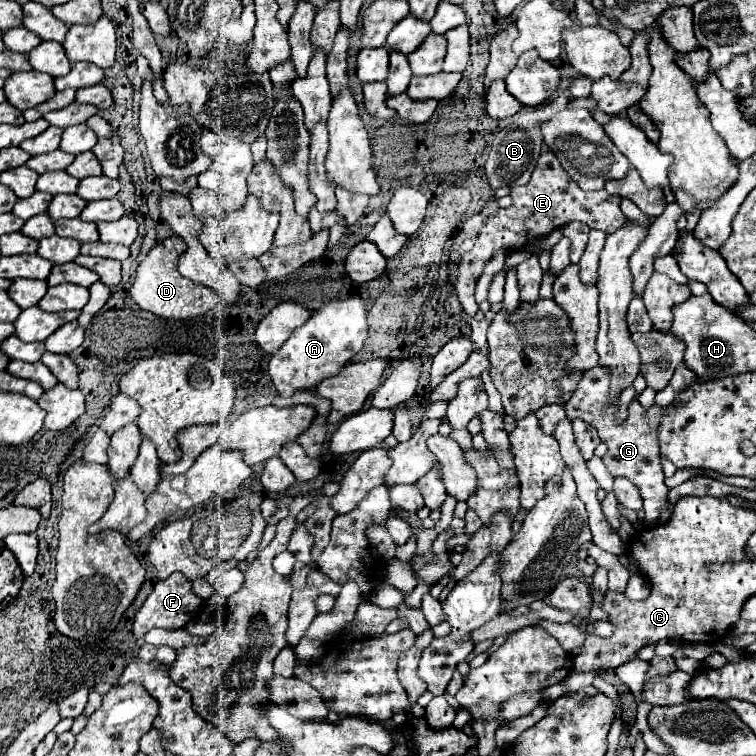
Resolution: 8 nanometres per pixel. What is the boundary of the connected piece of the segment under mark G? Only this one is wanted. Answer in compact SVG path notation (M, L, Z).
M594 366L588 372L584 372L582 380L578 382L578 388L564 407L568 419L582 418L584 422L596 426L600 440L608 444L608 458L602 458L602 460L608 464L608 470L612 472L612 476L626 476L640 488L640 494L644 500L644 512L646 512L644 522L646 526L654 526L658 520L660 508L668 504L666 502L668 488L664 484L664 472L658 460L658 454L660 454L658 430L670 406L652 404L650 408L644 408L638 400L634 400L628 406L628 418L622 424L618 424L616 414L618 414L620 402L618 398L610 400L610 368Z

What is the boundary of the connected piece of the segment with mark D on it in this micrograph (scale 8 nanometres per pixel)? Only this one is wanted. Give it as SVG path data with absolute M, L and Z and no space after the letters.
M170 236L164 238L162 242L158 242L148 256L140 262L138 270L136 270L136 280L130 288L132 300L148 312L154 312L160 318L172 318L172 320L184 320L184 318L192 318L198 314L206 314L208 310L212 310L216 306L216 294L212 288L202 286L202 284L194 284L192 280L184 278L178 272L178 256L184 252L184 242L180 236Z

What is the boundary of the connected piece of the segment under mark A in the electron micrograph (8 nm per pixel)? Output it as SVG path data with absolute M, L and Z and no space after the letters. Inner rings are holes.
M348 296L344 300L332 300L322 308L314 310L304 326L296 328L292 336L272 354L268 362L268 374L282 396L290 396L292 392L306 388L314 390L324 378L334 376L340 368L360 352L364 340L368 336L366 322L366 306L360 296Z

